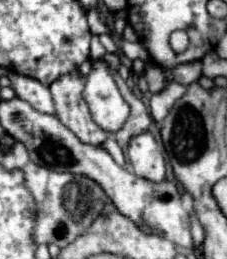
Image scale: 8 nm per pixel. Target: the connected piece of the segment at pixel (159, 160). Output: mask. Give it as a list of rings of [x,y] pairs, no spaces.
[[[141,133],[137,137],[131,137],[129,141],[129,161],[133,167],[133,173],[137,177],[143,177],[153,183],[165,181],[165,159],[163,149],[157,145],[151,133]]]

